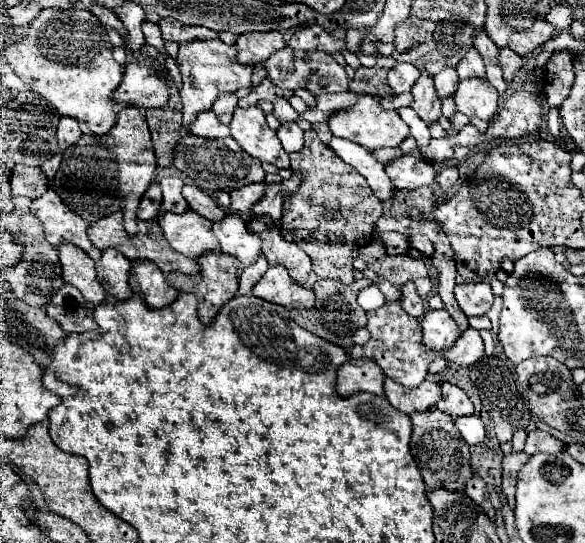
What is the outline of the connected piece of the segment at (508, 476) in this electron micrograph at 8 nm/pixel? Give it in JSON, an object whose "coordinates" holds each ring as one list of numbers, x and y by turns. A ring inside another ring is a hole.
{"coordinates":[[511,452,507,456,503,456,503,492,513,508,515,504,515,480,517,480,517,472,519,468,529,460,529,456,525,452]]}

